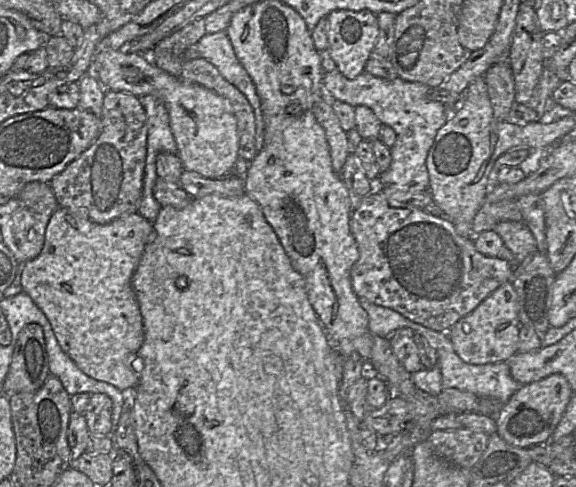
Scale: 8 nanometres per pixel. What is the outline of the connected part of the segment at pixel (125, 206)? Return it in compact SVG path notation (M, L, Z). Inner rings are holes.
M106 90L100 119L102 128L96 141L50 183L59 207L85 213L95 223L107 224L138 210L146 164L147 117L136 95Z

